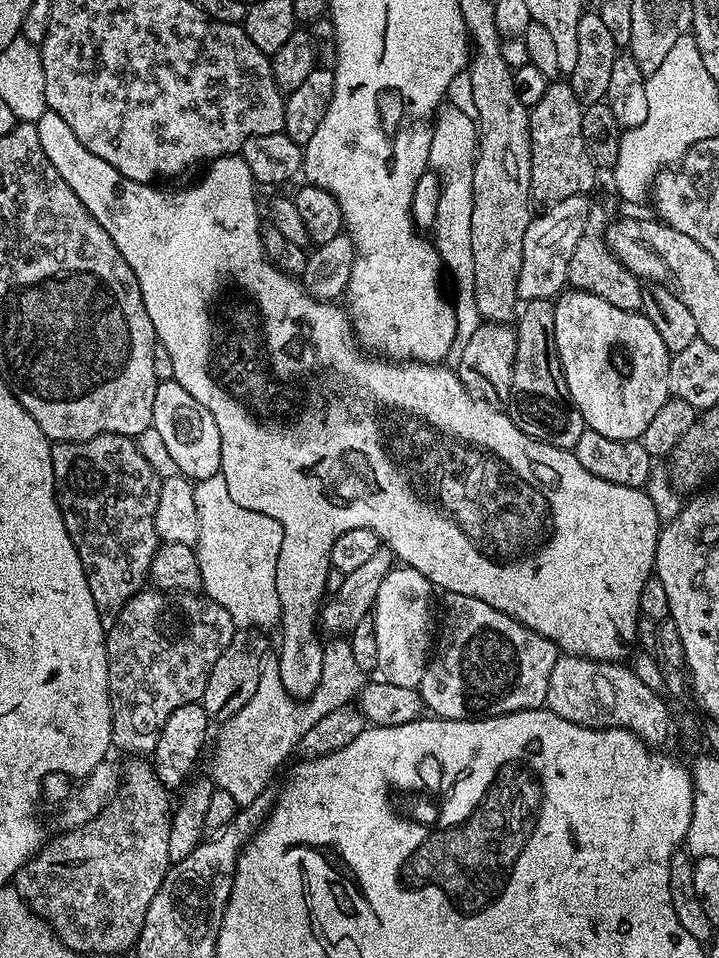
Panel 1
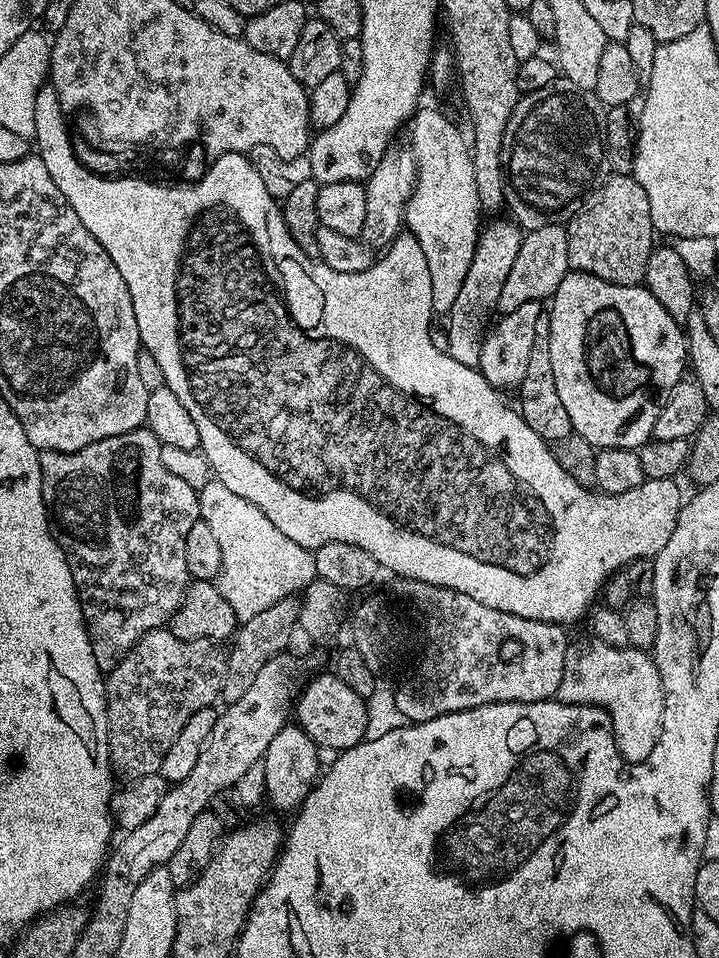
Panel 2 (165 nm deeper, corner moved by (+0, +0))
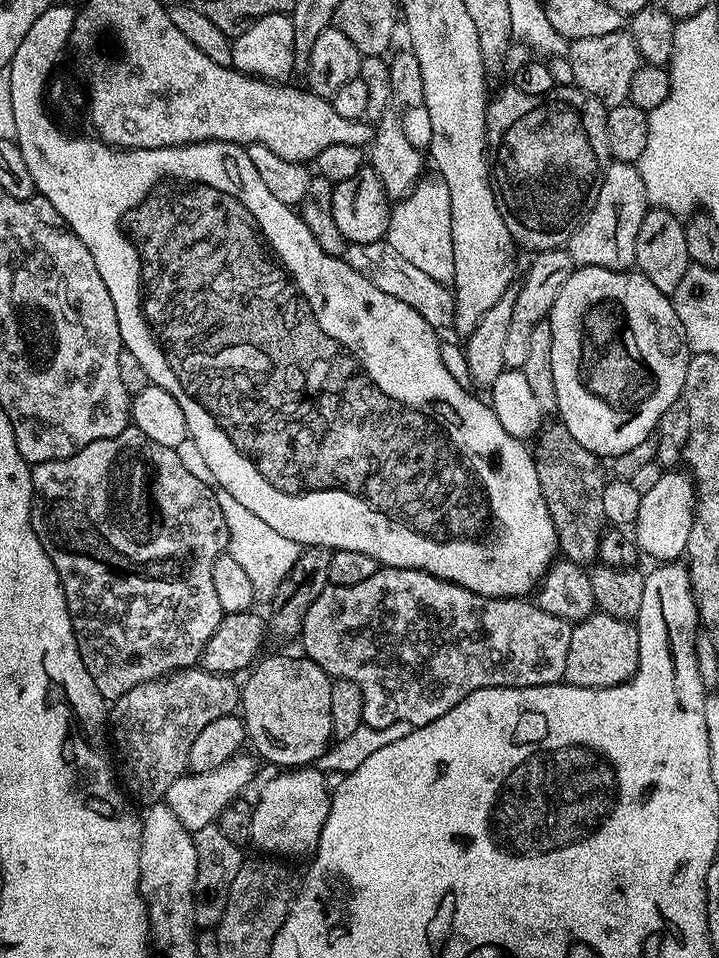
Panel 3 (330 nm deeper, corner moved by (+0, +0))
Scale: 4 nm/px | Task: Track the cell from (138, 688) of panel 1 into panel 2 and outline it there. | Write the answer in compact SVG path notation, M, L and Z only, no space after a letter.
M171 627L155 628L146 633L106 676L104 696L108 700L108 761L117 777L131 782L155 776L166 758L174 738L190 722L194 710L211 708L219 701L224 687L225 653L221 645L211 640L183 640L172 633Z

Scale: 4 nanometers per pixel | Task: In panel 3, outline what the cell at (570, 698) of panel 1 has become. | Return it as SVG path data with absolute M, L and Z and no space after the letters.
M597 611L586 619L572 624L570 650L566 654L564 680L574 686L609 688L624 684L640 665L638 630L630 620L619 620Z

